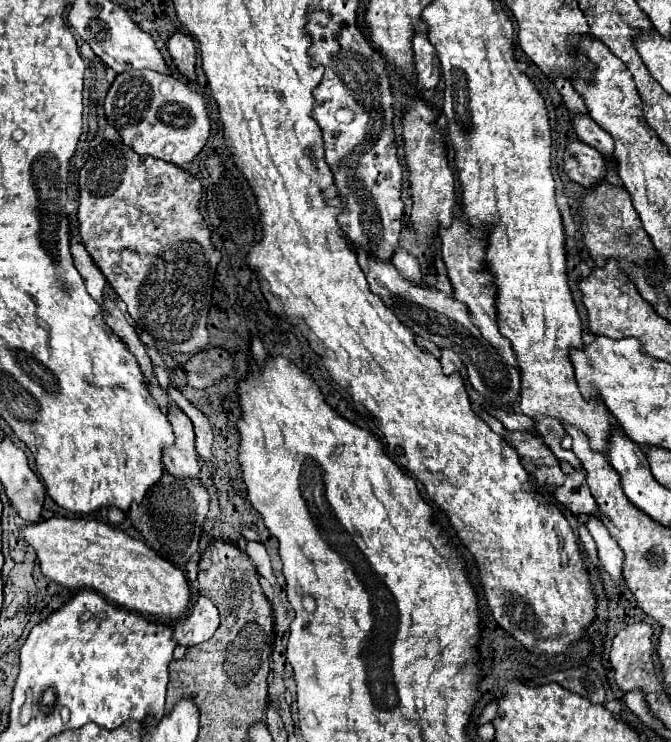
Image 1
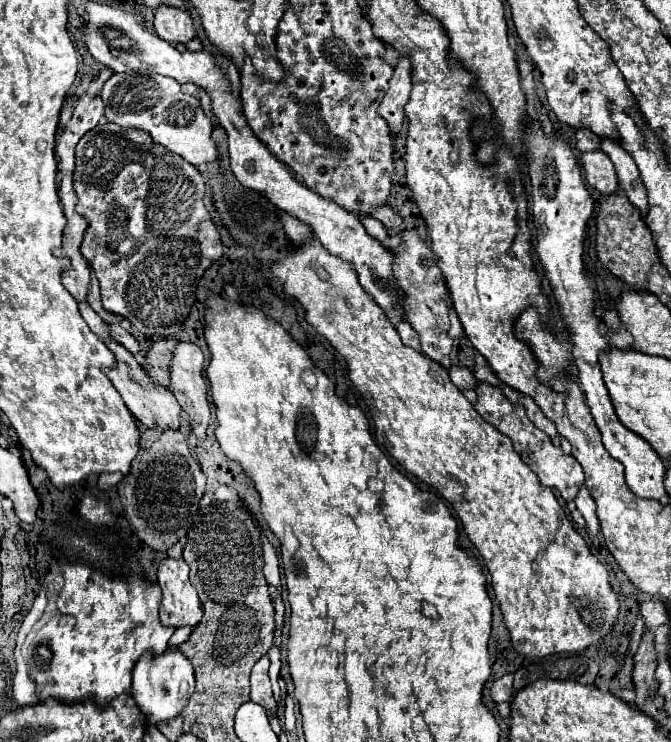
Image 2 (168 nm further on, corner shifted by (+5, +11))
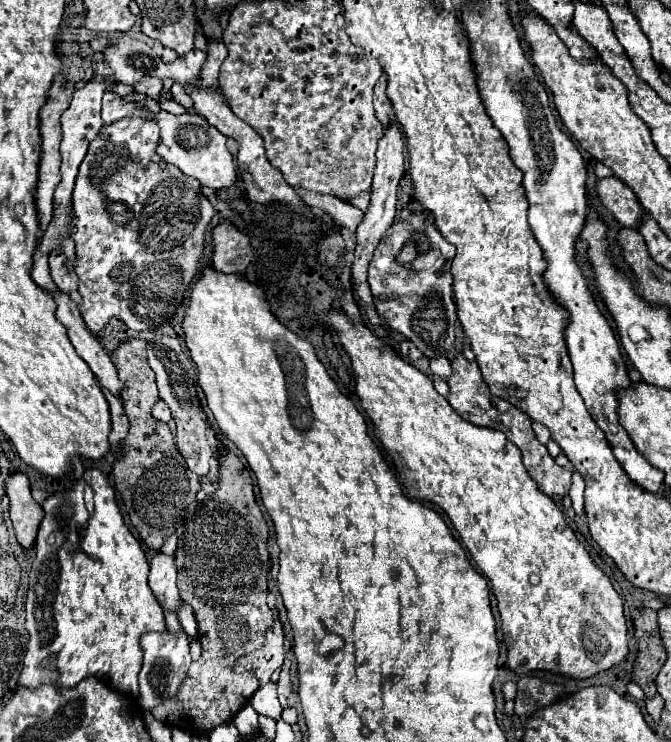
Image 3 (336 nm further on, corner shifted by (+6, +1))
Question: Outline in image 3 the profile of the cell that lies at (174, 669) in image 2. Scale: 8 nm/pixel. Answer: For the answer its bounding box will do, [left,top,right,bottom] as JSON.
[139,629,191,711]

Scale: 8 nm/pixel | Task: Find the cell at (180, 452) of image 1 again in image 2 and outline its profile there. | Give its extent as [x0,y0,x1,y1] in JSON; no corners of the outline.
[106,341,180,431]

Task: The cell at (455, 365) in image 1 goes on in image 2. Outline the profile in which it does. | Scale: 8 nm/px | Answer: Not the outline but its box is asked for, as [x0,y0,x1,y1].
[392,231,452,363]

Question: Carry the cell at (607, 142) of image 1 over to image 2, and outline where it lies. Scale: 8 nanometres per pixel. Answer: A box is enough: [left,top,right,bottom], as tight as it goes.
[600,137,648,215]

